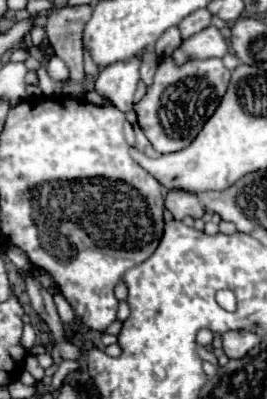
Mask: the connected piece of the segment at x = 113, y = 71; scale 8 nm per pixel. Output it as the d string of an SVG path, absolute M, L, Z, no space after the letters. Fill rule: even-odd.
M140 58L124 60L106 66L96 78L96 92L114 108L130 112L134 106L134 92L140 80Z

